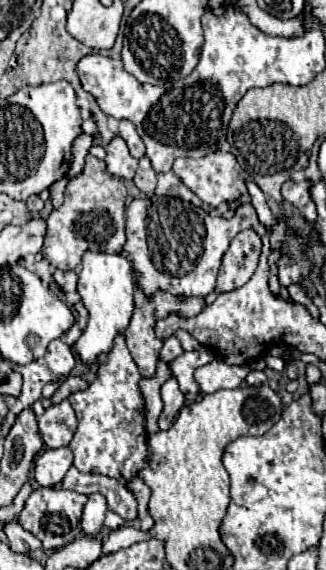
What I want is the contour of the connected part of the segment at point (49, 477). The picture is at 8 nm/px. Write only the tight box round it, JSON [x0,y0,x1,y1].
[35,448,73,486]

